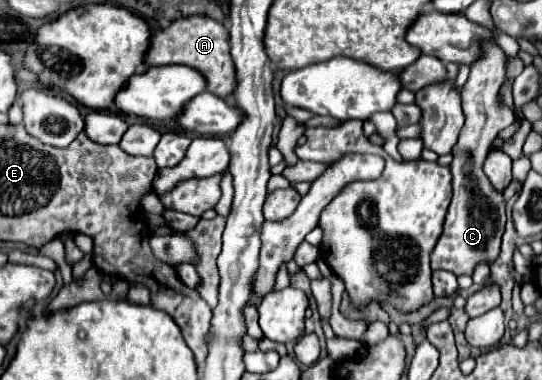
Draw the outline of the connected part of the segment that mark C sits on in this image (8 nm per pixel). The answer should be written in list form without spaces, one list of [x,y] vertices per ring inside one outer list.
[[[485,44],[485,60],[471,68],[469,80],[461,90],[463,98],[463,112],[465,112],[465,126],[461,128],[459,140],[453,146],[453,198],[447,210],[443,234],[431,252],[431,268],[433,270],[449,270],[455,276],[471,276],[475,266],[481,262],[493,264],[499,256],[501,236],[505,230],[505,200],[503,194],[491,188],[485,172],[483,162],[491,150],[493,140],[497,134],[515,122],[515,114],[509,106],[501,104],[497,92],[503,84],[507,72],[507,56],[499,46]]]

